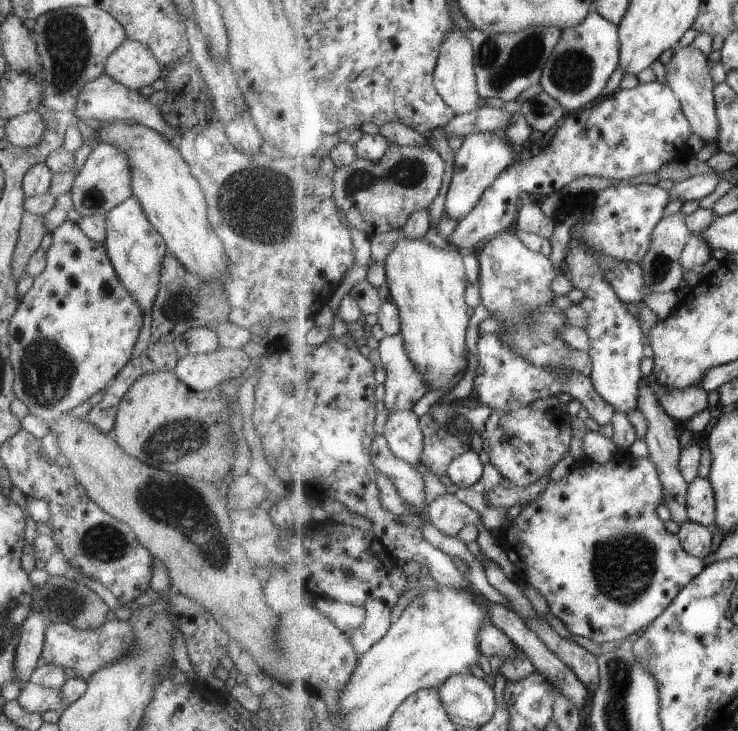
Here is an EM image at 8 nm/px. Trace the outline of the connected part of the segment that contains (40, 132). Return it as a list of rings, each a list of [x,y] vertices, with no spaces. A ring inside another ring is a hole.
[[[40,110],[30,111],[9,119],[5,138],[20,148],[33,150],[44,138],[44,119]]]

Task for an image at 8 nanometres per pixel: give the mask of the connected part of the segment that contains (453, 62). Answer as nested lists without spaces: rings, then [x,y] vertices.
[[[454,28],[448,34],[448,40],[444,40],[442,54],[438,68],[435,72],[435,85],[439,88],[440,94],[444,96],[444,100],[456,110],[457,115],[470,114],[476,112],[476,108],[480,108],[484,98],[478,90],[478,76],[476,76],[476,49],[471,37],[466,36],[466,32],[462,28]]]

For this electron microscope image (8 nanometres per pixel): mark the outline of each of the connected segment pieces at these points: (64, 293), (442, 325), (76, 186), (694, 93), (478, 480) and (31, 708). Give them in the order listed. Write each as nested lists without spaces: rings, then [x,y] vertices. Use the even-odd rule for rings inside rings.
[[[68,218],[54,228],[51,235],[53,241],[46,251],[46,268],[34,277],[31,289],[19,299],[8,329],[9,359],[15,374],[14,394],[28,407],[29,412],[49,425],[109,385],[130,362],[134,344],[144,324],[144,314],[120,282],[104,244],[88,238],[77,222]]]
[[[405,234],[396,244],[396,250],[390,254],[385,264],[387,269],[387,281],[390,288],[390,297],[400,307],[402,313],[402,328],[406,338],[408,354],[415,362],[415,368],[430,382],[432,390],[453,388],[464,378],[468,369],[468,328],[472,316],[468,314],[468,302],[466,302],[466,290],[468,290],[467,265],[465,256],[460,249],[451,247],[444,250],[440,246],[434,246],[427,240],[412,240],[406,238]]]
[[[98,142],[98,146],[92,150],[83,168],[75,176],[71,188],[74,208],[82,217],[108,214],[133,195],[130,176],[132,174],[126,154],[114,144]]]
[[[687,46],[680,49],[673,57],[670,63],[665,66],[665,70],[668,74],[668,82],[671,87],[676,91],[677,96],[684,105],[686,114],[690,117],[690,122],[694,126],[694,132],[703,139],[706,144],[706,152],[716,152],[718,145],[720,144],[720,130],[722,130],[722,124],[718,120],[717,96],[715,88],[717,83],[712,78],[712,72],[710,68],[713,61],[708,60],[708,56],[702,52]]]
[[[472,449],[452,462],[448,474],[460,488],[474,487],[482,484],[482,476],[486,472],[485,465],[480,454]]]
[[[32,682],[23,684],[16,700],[26,712],[38,714],[42,714],[48,710],[56,710],[56,712],[61,713],[67,707],[64,698],[62,698],[61,690],[42,688],[42,686],[36,686]]]

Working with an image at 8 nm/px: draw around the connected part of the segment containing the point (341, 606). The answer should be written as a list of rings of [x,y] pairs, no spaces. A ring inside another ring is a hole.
[[[318,596],[318,600],[314,598],[313,603],[324,612],[334,624],[337,624],[351,637],[356,634],[356,630],[358,630],[368,618],[368,610],[366,607],[338,602],[335,598]]]

